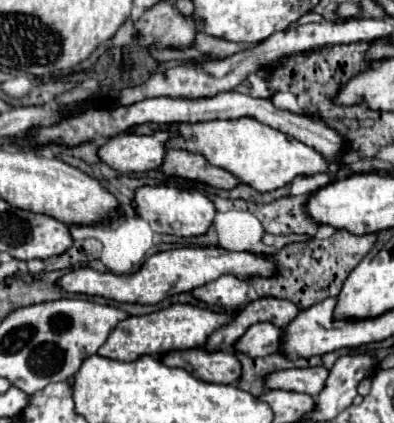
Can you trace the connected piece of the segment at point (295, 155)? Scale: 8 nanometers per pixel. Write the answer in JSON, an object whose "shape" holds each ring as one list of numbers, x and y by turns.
{"shape":[[247,116,241,120,209,120,197,124,171,124,171,126,145,124,145,128,133,128,133,132,149,134,157,128,181,132,179,138,173,138,169,142,169,148,201,152,213,166,233,172,243,184,249,184,259,192,269,192,287,186,297,176,315,176,325,174,329,170,329,162,315,148]]}

